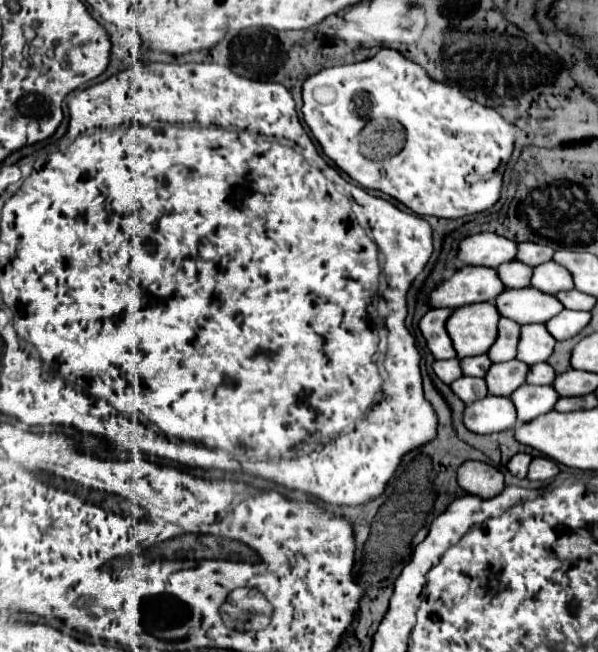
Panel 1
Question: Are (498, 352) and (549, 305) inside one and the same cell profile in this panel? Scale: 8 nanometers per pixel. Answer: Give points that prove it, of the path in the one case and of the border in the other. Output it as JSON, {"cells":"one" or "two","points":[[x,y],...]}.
{"cells":"two","points":[[501,317],[510,318],[510,320],[514,320],[514,322],[519,322],[521,325]]}

